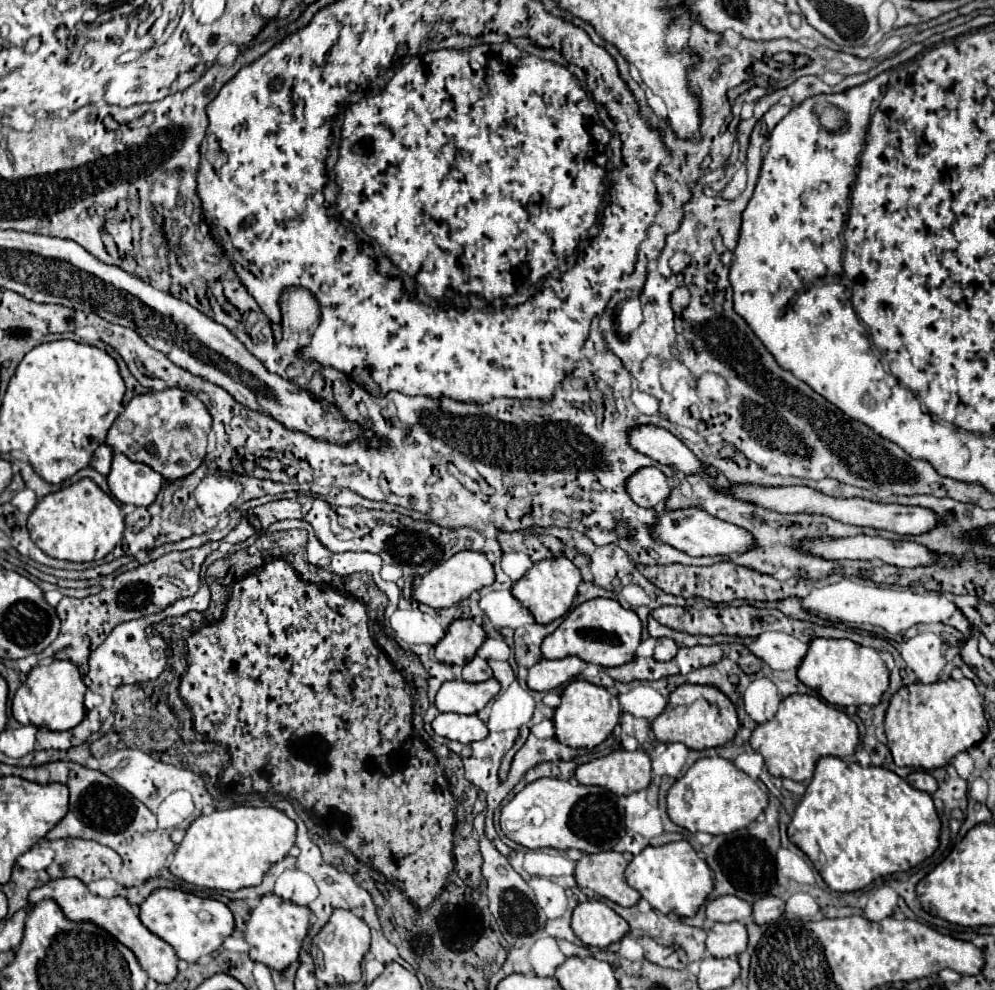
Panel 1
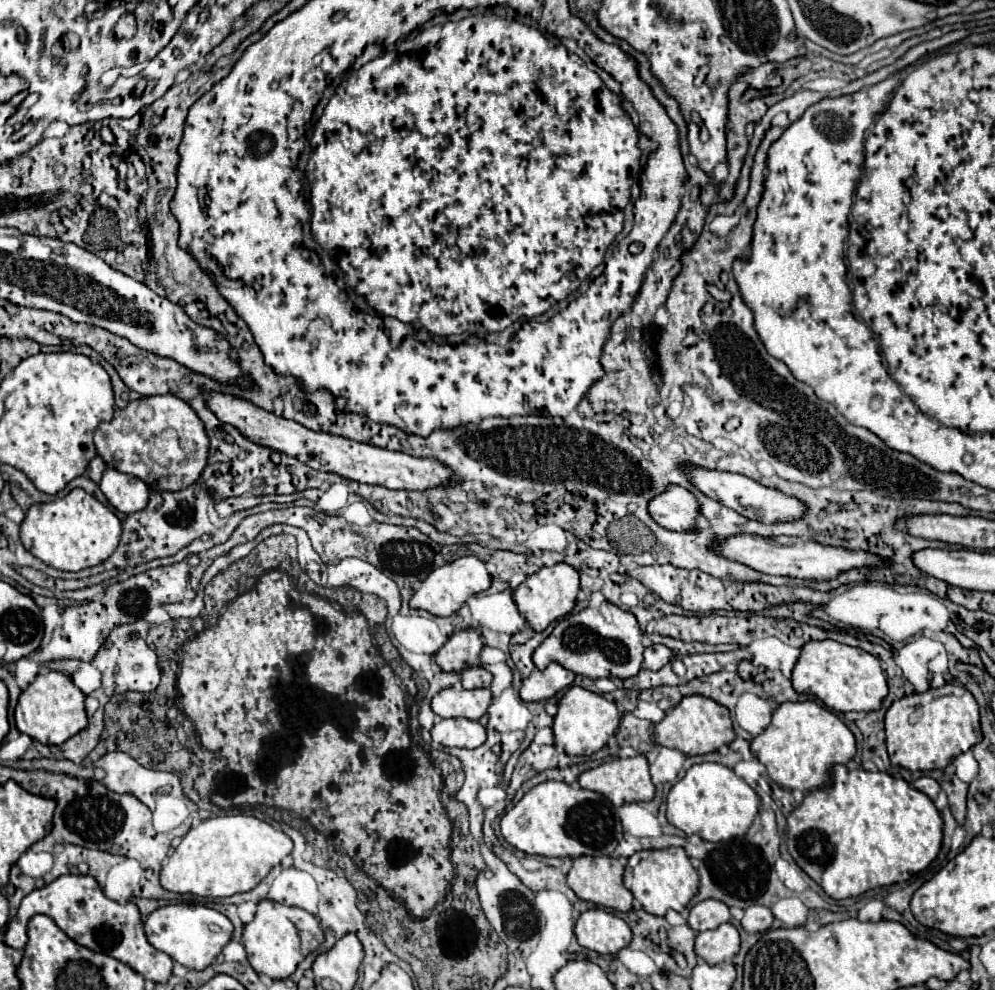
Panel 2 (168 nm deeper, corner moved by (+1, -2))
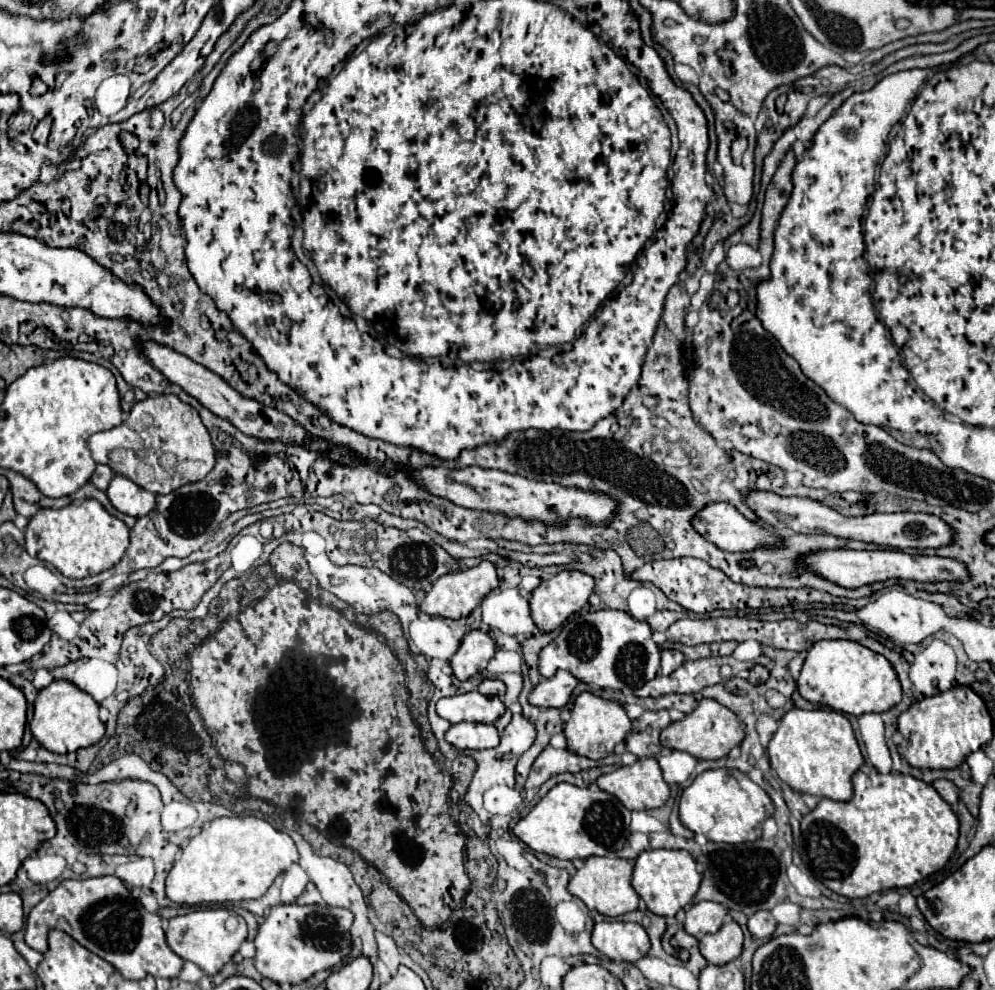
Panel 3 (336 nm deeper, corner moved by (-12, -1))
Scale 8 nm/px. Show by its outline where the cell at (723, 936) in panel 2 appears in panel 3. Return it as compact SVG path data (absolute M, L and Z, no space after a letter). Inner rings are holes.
M727 920L715 934L707 934L699 940L699 950L709 964L723 966L743 952L743 930L735 920Z

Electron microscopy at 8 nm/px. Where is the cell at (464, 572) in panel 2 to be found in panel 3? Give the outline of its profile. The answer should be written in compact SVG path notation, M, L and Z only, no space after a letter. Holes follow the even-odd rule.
M483 560L479 562L477 566L469 568L469 570L461 570L461 572L451 572L451 574L445 574L441 576L431 592L425 594L423 602L421 602L421 612L425 614L431 614L431 616L443 616L443 618L463 618L463 616L469 616L473 608L477 608L481 604L481 600L499 586L499 578L497 578L497 570L491 562Z

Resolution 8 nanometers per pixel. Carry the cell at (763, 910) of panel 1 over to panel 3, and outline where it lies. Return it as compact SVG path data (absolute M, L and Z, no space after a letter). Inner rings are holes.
M759 910L749 918L747 926L753 938L771 938L777 928L777 922L769 910Z

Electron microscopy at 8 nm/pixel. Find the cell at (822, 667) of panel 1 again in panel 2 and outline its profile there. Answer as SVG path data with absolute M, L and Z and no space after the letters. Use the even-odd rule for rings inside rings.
M838 641L806 643L792 671L792 687L798 693L814 695L826 707L838 713L878 711L882 699L888 695L888 683L880 667L880 661L858 647L842 645Z

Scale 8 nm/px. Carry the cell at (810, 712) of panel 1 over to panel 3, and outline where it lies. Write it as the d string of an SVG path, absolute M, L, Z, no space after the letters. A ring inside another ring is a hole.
M791 708L779 720L779 728L771 738L767 752L771 758L771 768L795 792L815 794L839 802L845 802L853 796L851 776L865 762L851 722L845 714L829 708Z

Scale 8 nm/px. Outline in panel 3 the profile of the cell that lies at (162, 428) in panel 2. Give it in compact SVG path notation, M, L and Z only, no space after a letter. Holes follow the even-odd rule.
M157 394L141 402L135 402L127 420L123 420L115 428L93 434L89 440L89 448L95 462L111 466L117 474L131 478L135 484L155 494L171 494L187 482L203 480L215 466L215 448L205 424L199 418L199 412L173 394ZM169 456L173 456L173 464L167 460Z

